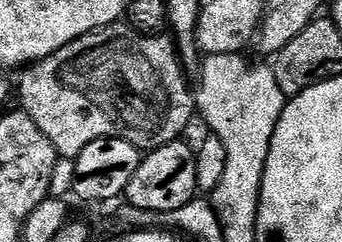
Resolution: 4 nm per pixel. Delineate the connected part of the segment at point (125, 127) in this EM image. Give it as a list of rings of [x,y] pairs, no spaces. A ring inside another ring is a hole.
[[[106,30],[95,31],[91,35],[86,35],[77,41],[73,41],[69,45],[65,45],[65,49],[57,49],[57,53],[53,53],[49,57],[39,60],[38,63],[28,66],[22,72],[22,75],[24,74],[23,80],[17,83],[17,99],[19,95],[19,103],[23,106],[21,108],[22,114],[30,120],[32,126],[40,134],[49,140],[53,145],[56,156],[60,160],[67,159],[67,161],[73,161],[81,153],[81,149],[85,149],[85,145],[89,145],[95,141],[101,141],[102,139],[120,139],[129,145],[133,145],[141,153],[157,151],[165,145],[176,142],[182,136],[179,134],[186,129],[187,122],[190,121],[191,117],[193,119],[193,116],[196,114],[192,88],[190,86],[187,88],[187,83],[183,80],[183,73],[179,69],[178,63],[180,60],[177,58],[176,52],[173,50],[170,42],[167,44],[163,40],[163,37],[139,37],[134,40],[136,42],[135,47],[130,47],[129,44],[122,43],[119,39],[111,40],[107,34],[108,32]]]

